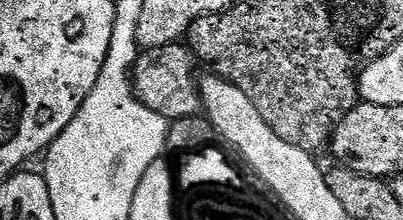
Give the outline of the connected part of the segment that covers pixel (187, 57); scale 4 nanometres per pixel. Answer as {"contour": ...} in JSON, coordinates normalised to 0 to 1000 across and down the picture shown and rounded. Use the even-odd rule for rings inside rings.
{"contour":[[[447,186],[409,214],[350,227],[328,309],[328,405],[337,450],[352,459],[362,495],[382,495],[382,514],[419,550],[499,518],[501,427],[486,400],[484,300],[479,236]]]}

